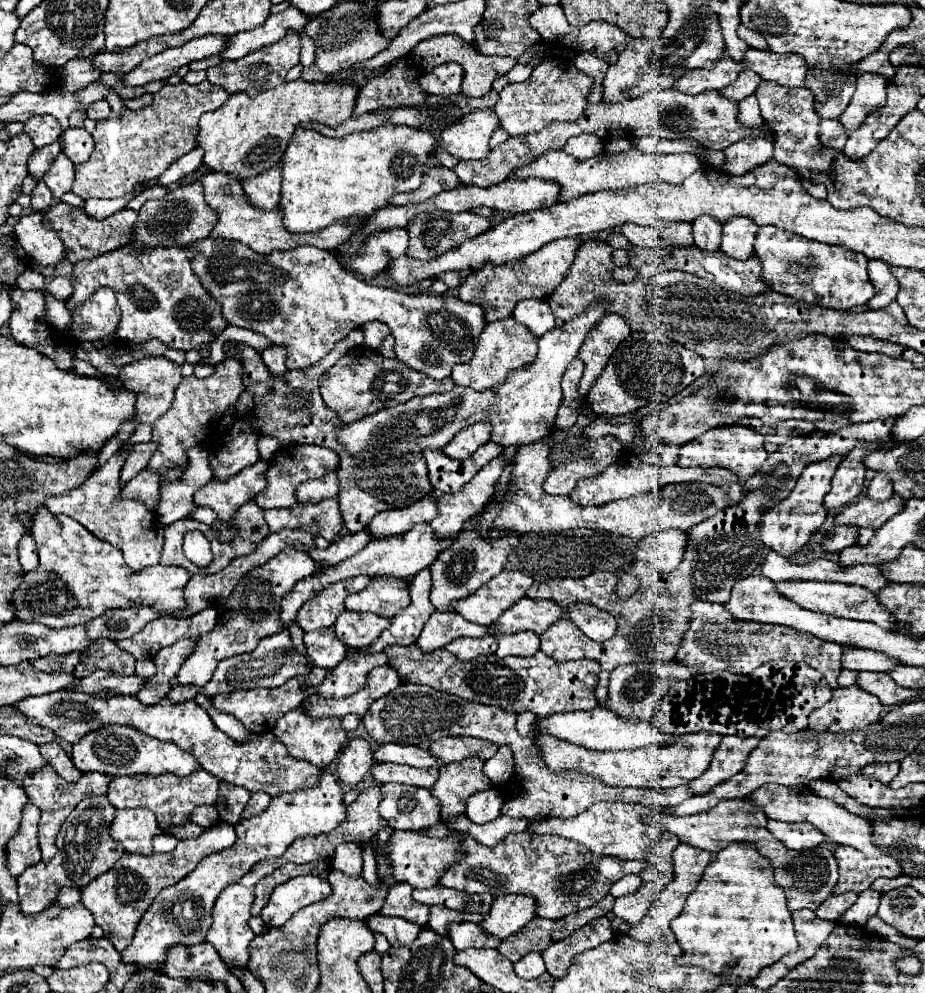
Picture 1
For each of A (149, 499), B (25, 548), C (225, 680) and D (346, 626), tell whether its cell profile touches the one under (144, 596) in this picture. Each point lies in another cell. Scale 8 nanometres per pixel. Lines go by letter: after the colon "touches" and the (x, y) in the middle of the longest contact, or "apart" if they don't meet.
A: apart
B: touches (36, 551)
C: apart
D: apart

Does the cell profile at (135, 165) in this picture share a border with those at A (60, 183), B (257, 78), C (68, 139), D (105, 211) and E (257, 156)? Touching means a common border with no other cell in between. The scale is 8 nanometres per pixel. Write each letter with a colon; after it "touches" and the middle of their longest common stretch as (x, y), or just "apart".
A: touches (74, 176)
B: touches (219, 86)
C: touches (91, 153)
D: touches (116, 196)
E: touches (206, 112)

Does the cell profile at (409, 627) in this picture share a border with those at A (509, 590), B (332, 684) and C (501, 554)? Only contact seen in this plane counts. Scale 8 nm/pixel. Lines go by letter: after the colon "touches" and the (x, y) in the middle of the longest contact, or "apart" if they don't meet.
A: apart
B: touches (367, 653)
C: touches (430, 589)

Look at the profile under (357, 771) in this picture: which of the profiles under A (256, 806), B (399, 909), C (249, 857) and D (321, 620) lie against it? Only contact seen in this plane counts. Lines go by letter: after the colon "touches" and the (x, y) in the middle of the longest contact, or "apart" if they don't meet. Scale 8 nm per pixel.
A: apart
B: apart
C: touches (340, 782)
D: apart

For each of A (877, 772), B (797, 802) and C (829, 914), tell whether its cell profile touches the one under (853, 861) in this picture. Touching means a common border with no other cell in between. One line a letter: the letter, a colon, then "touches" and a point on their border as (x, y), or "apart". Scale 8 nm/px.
A: apart
B: touches (863, 852)
C: touches (846, 892)

